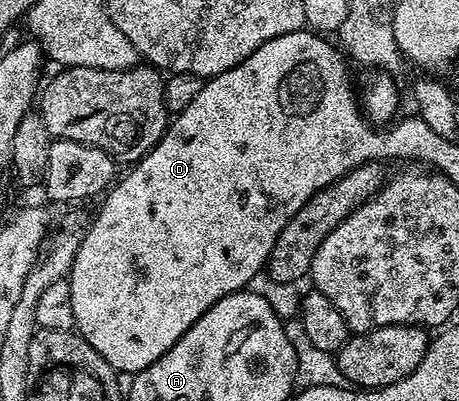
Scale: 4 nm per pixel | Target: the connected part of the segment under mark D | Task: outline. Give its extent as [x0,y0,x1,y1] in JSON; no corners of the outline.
[66,30,381,374]

